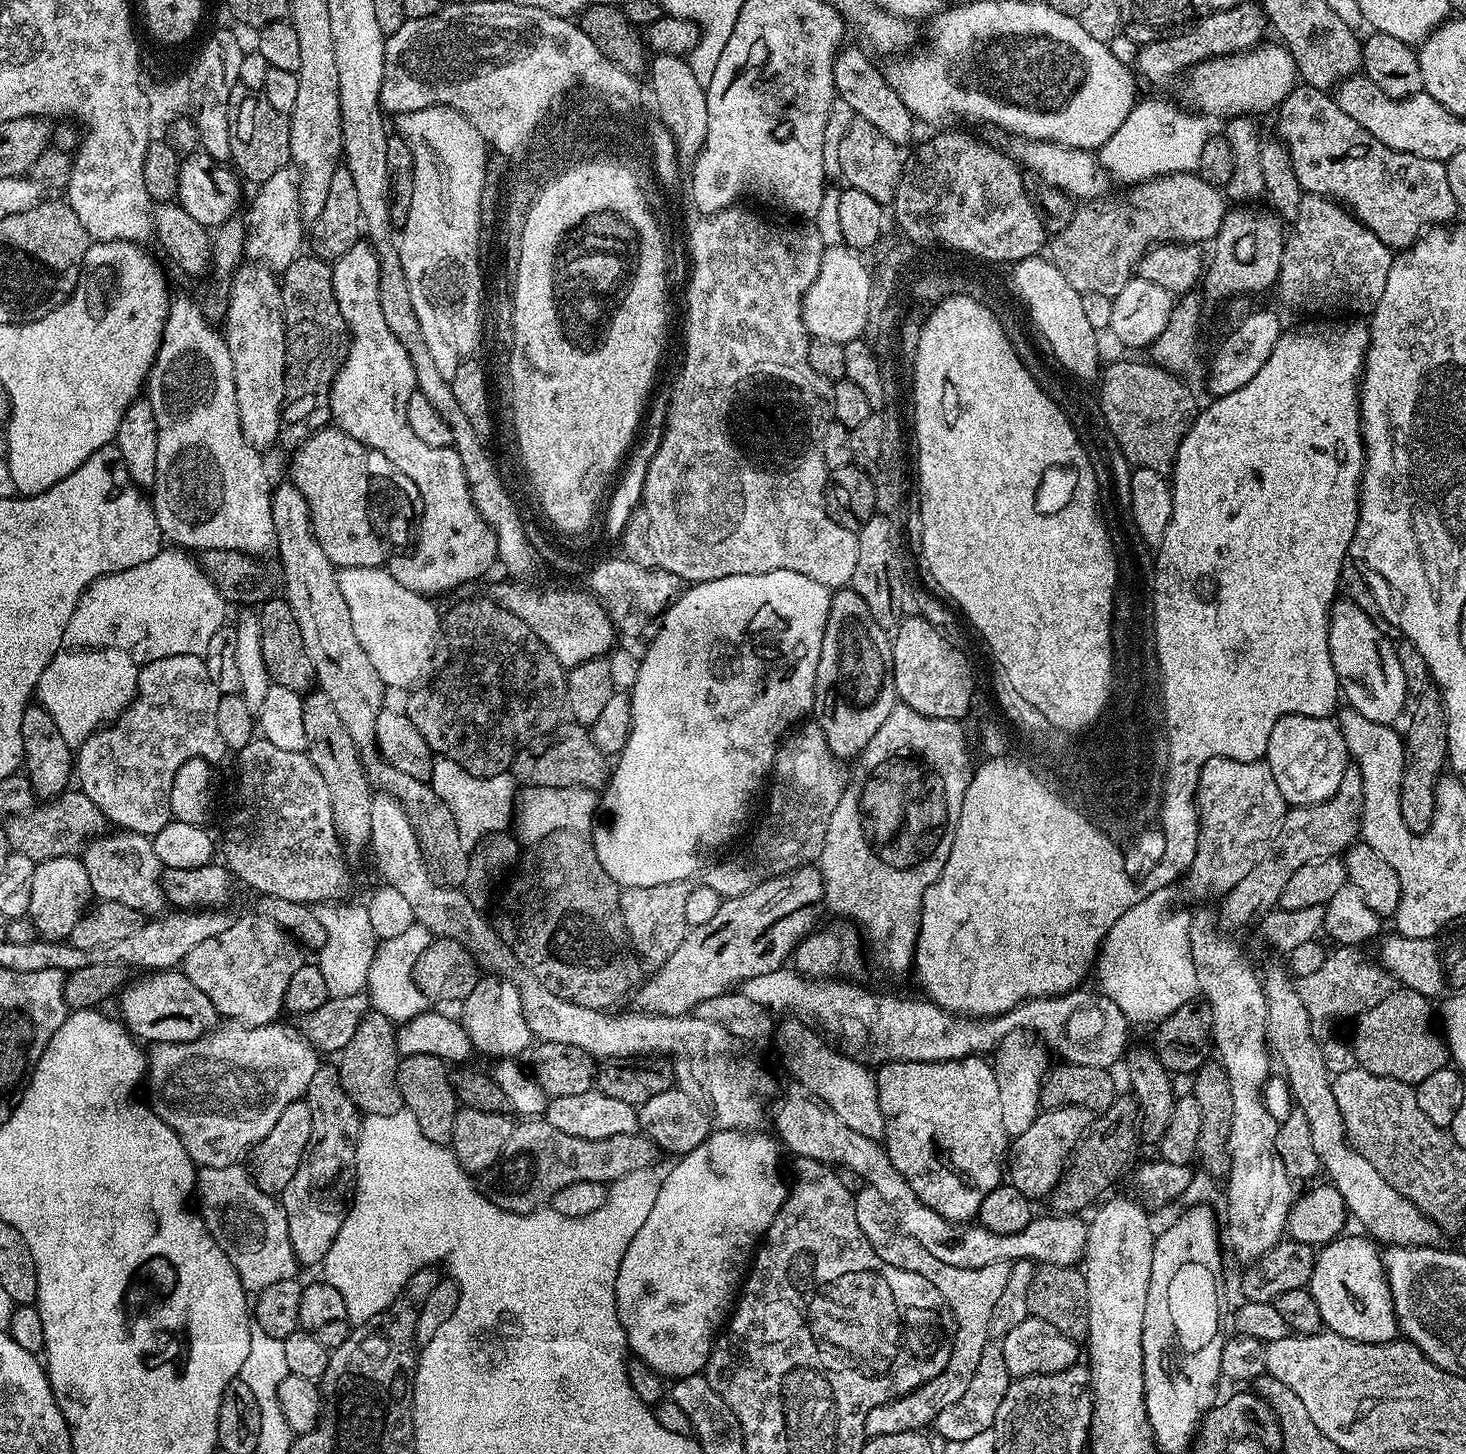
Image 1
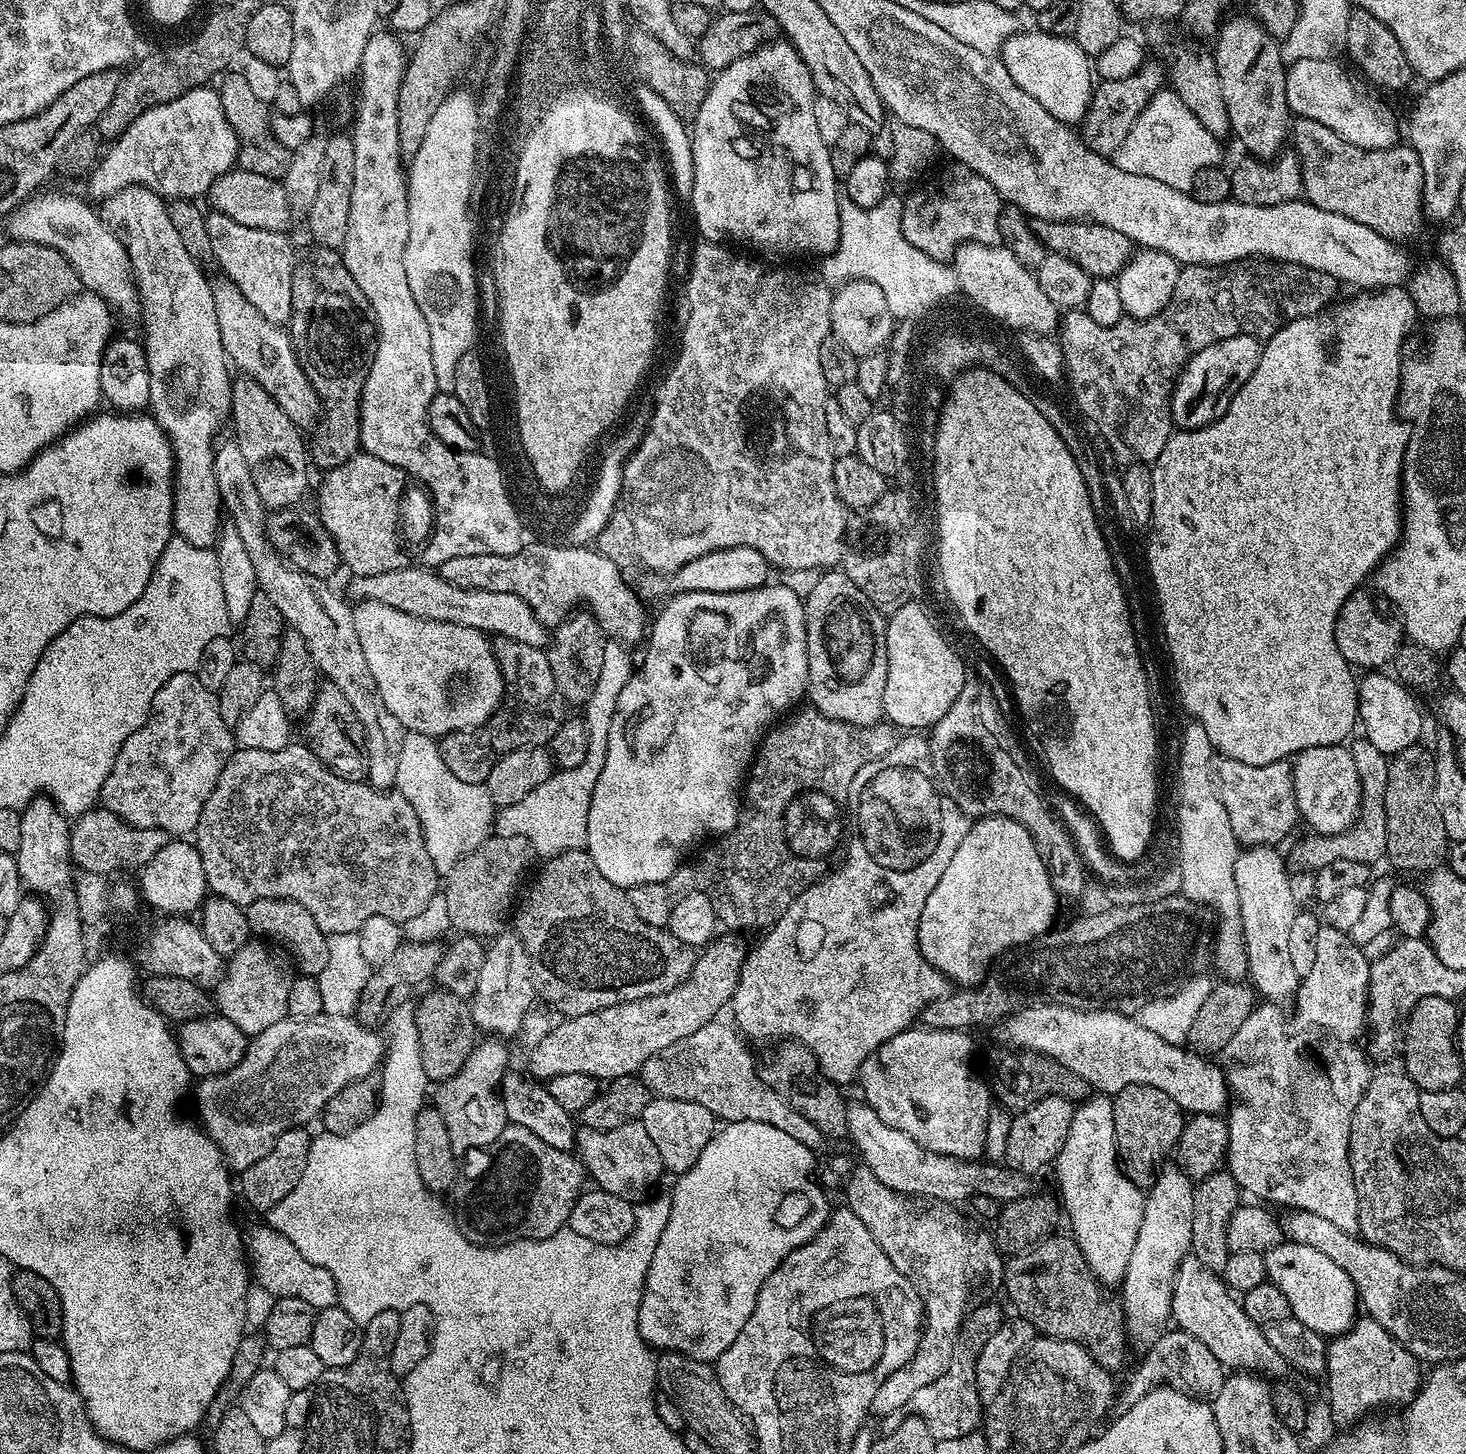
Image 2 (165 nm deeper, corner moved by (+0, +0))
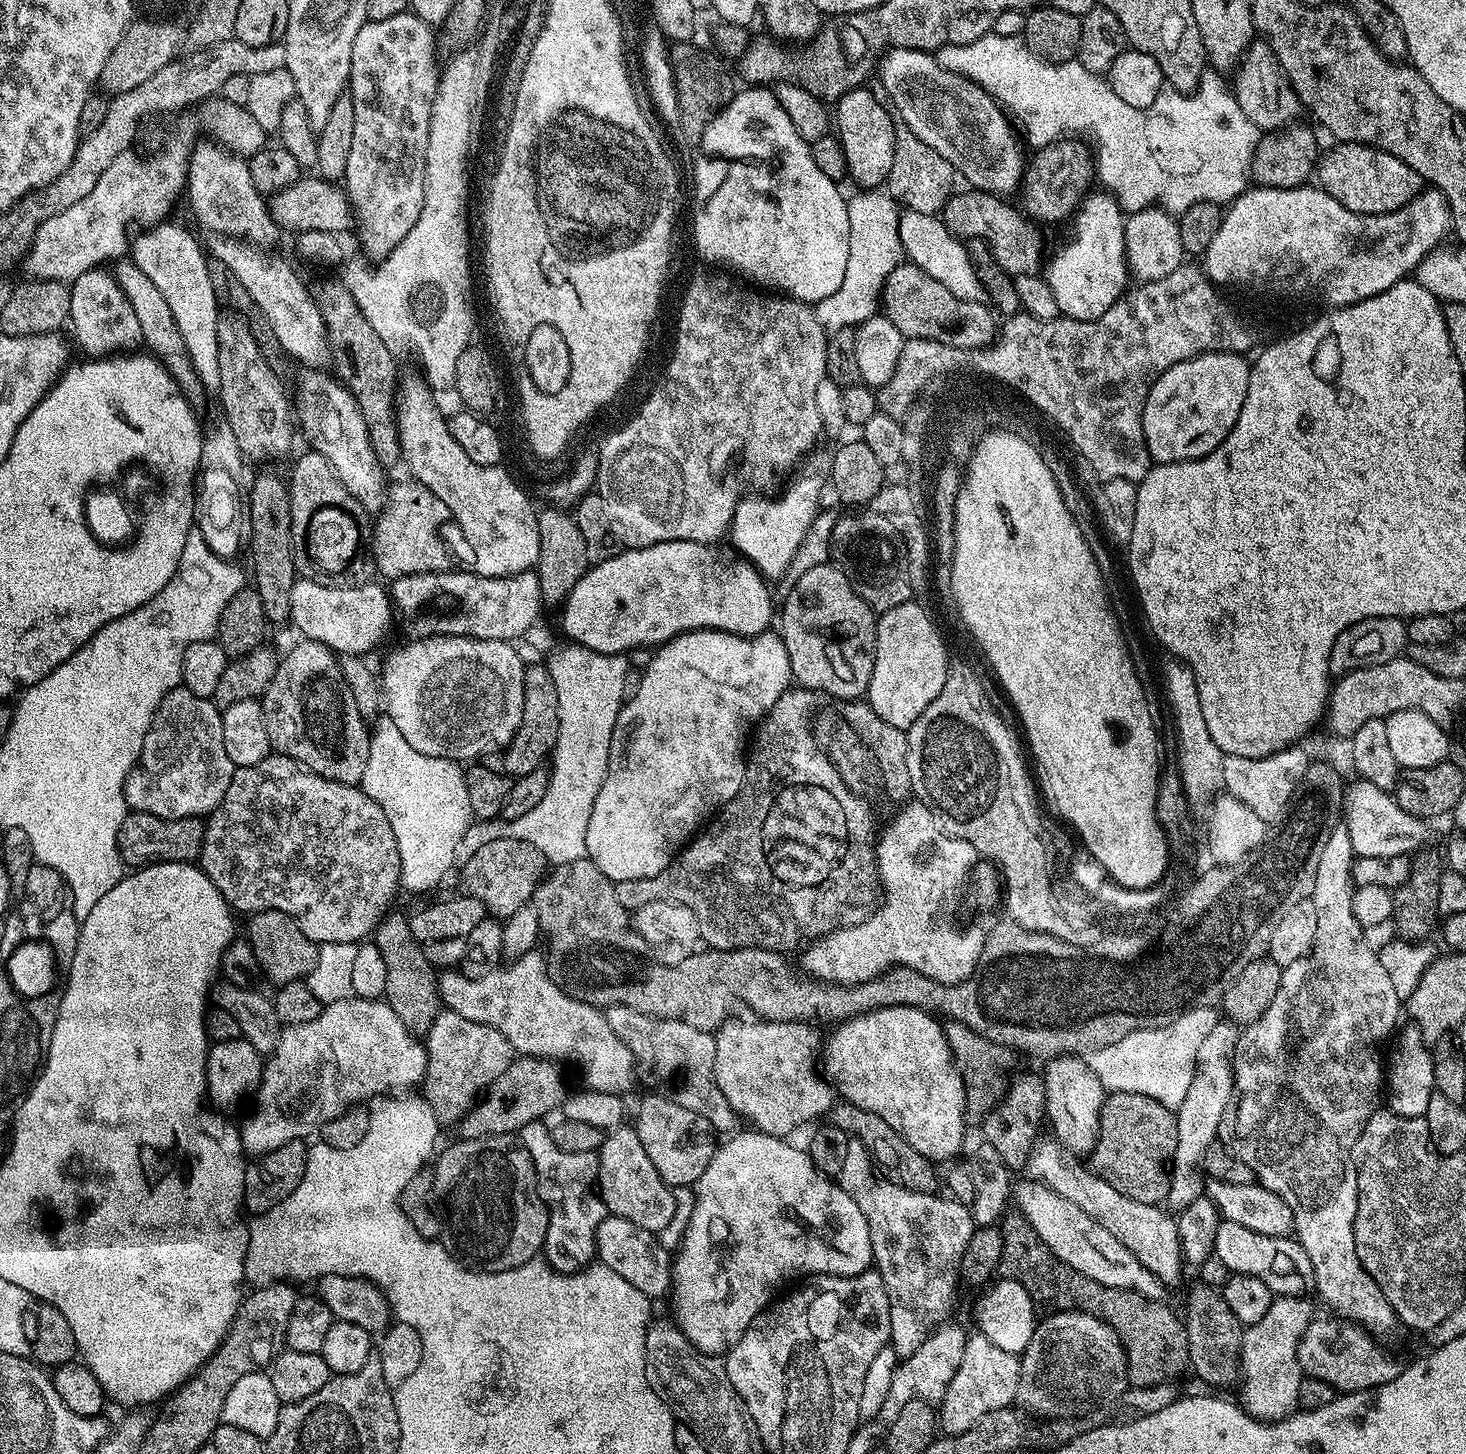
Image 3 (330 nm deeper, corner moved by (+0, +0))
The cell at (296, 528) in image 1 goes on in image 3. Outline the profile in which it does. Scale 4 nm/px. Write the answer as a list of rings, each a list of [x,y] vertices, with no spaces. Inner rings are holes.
[[[235,310],[221,311],[218,318],[218,374],[222,374],[218,399],[224,407],[223,419],[227,420],[230,430],[234,430],[234,438],[243,450],[245,457],[252,460],[280,460],[292,448],[292,428],[294,432],[294,408],[290,396],[284,393],[281,377],[270,370],[266,358],[262,358],[262,350],[258,350],[258,342],[254,342],[254,334],[248,321]]]

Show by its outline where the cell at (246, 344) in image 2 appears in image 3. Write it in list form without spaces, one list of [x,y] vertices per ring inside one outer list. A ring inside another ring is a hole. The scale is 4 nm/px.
[[[304,370],[301,373],[296,384],[296,396],[294,392],[294,416],[299,431],[301,428],[308,439],[307,447],[322,454],[322,458],[334,466],[334,474],[338,474],[342,486],[350,490],[361,509],[364,507],[371,514],[379,514],[384,508],[386,470],[374,454],[374,446],[366,430],[366,418],[362,418],[358,402],[339,379],[323,376],[325,373],[320,370]]]

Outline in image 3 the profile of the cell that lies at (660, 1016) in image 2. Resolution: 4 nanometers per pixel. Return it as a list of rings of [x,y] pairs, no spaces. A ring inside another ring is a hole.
[[[520,1056],[488,1087],[476,1107],[460,1121],[459,1134],[465,1140],[481,1140],[484,1136],[512,1136],[530,1122],[543,1121],[547,1112],[561,1107],[566,1099],[561,1065],[540,1056]]]

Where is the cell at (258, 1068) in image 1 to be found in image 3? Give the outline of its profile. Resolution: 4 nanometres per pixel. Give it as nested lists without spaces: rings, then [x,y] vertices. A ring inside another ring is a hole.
[[[383,999],[339,1000],[323,1005],[318,1018],[302,1022],[302,1026],[287,1025],[280,1033],[278,1046],[264,1065],[260,1086],[254,1097],[256,1112],[250,1113],[248,1121],[240,1128],[245,1153],[249,1157],[259,1158],[267,1152],[278,1150],[278,1146],[286,1146],[286,1142],[307,1141],[308,1136],[315,1137],[326,1122],[338,1118],[348,1108],[357,1107],[361,1102],[371,1101],[393,1090],[415,1089],[412,1087],[415,1084],[417,1087],[423,1081],[428,1070],[425,1045],[416,1040],[419,1039]]]

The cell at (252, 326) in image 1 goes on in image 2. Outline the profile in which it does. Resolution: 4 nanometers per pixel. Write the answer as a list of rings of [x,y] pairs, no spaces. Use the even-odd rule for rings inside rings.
[[[212,210],[207,213],[206,231],[210,233],[210,246],[215,263],[220,263],[220,270],[227,276],[242,294],[246,294],[246,302],[250,302],[270,322],[284,326],[292,318],[292,279],[296,265],[297,249],[292,249],[289,238],[283,232],[258,230],[254,226],[242,226],[242,222],[234,222],[234,218],[226,218],[226,214]]]

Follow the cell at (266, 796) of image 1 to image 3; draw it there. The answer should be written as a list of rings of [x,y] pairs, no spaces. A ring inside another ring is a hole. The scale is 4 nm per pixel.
[[[280,753],[269,754],[262,762],[255,763],[254,766],[237,768],[231,776],[230,786],[226,788],[226,794],[222,802],[213,812],[208,813],[204,825],[204,841],[198,866],[218,886],[218,894],[226,898],[226,902],[237,913],[251,914],[253,912],[262,912],[264,910],[278,910],[288,914],[290,918],[300,924],[302,933],[313,940],[316,945],[329,944],[330,942],[346,942],[347,944],[359,945],[367,941],[375,933],[380,921],[388,915],[393,907],[392,899],[396,892],[401,891],[400,887],[400,859],[398,850],[394,842],[394,834],[386,822],[386,816],[370,798],[364,790],[357,785],[334,782],[332,779],[322,778],[316,772],[308,770],[297,760],[290,759]]]

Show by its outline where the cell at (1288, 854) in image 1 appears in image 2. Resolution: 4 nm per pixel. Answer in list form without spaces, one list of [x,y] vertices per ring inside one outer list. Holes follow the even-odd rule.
[[[1363,738],[1356,739],[1351,741],[1350,749],[1355,768],[1358,769],[1358,778],[1361,780],[1359,819],[1352,828],[1348,828],[1337,836],[1308,834],[1305,840],[1298,841],[1292,848],[1292,860],[1290,856],[1290,864],[1293,869],[1301,868],[1308,874],[1314,874],[1322,866],[1330,866],[1330,862],[1339,860],[1376,866],[1380,859],[1383,861],[1388,855],[1385,799],[1390,760],[1382,750],[1378,750],[1378,746],[1374,746],[1374,742]]]

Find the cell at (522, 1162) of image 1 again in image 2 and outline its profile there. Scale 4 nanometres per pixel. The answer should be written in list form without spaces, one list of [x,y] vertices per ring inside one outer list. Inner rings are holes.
[[[508,1124],[492,1143],[490,1155],[492,1165],[485,1170],[480,1185],[473,1190],[472,1204],[464,1208],[463,1223],[476,1223],[472,1229],[467,1229],[466,1235],[469,1240],[475,1240],[477,1244],[483,1245],[489,1243],[488,1235],[501,1236],[499,1239],[504,1242],[541,1240],[550,1238],[567,1225],[570,1210],[574,1210],[574,1202],[586,1188],[586,1169],[572,1152],[554,1150],[554,1146],[530,1134],[526,1126]]]

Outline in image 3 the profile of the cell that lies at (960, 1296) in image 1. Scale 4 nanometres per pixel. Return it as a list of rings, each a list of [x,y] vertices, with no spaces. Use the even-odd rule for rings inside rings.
[[[852,1138],[849,1139],[846,1146],[846,1159],[842,1170],[838,1177],[838,1183],[842,1190],[846,1190],[846,1194],[850,1194],[850,1198],[854,1198],[854,1202],[858,1202],[858,1210],[862,1210],[862,1214],[866,1214],[866,1222],[870,1226],[870,1242],[872,1243],[872,1259],[874,1261],[875,1271],[879,1272],[882,1282],[886,1286],[886,1294],[890,1302],[890,1334],[892,1335],[891,1343],[894,1345],[897,1357],[907,1358],[916,1352],[927,1338],[929,1332],[933,1328],[945,1323],[949,1319],[948,1316],[952,1312],[952,1299],[956,1296],[956,1287],[961,1287],[962,1277],[960,1275],[960,1259],[964,1257],[966,1250],[966,1242],[970,1242],[974,1231],[974,1221],[969,1205],[960,1204],[957,1200],[945,1198],[943,1200],[940,1194],[930,1192],[911,1192],[902,1186],[898,1186],[893,1180],[889,1180],[887,1175],[881,1174],[878,1171],[877,1165],[874,1163],[872,1155],[866,1150],[866,1146],[861,1140]]]

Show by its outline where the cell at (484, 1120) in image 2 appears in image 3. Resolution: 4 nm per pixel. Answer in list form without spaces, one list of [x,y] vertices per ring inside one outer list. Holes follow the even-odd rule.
[[[447,1010],[434,1018],[426,1034],[426,1051],[428,1070],[422,1081],[422,1095],[444,1126],[459,1125],[514,1059],[510,1042],[498,1030]]]

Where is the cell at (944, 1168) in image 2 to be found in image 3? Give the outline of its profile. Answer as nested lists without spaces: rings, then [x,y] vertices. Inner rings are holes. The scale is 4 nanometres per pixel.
[[[1025,1178],[1021,1184],[1019,1181],[1014,1188],[1014,1204],[1034,1226],[1038,1238],[1042,1238],[1042,1242],[1046,1242],[1066,1266],[1078,1270],[1078,1274],[1086,1274],[1086,1278],[1094,1278],[1094,1282],[1102,1282],[1102,1286],[1137,1292],[1151,1300],[1165,1299],[1166,1285],[1153,1272],[1146,1270],[1146,1266],[1142,1266],[1142,1262],[1138,1262],[1138,1258],[1134,1258],[1134,1254],[1130,1254],[1110,1230],[1106,1230],[1106,1226],[1094,1222],[1086,1210],[1062,1198],[1062,1194],[1047,1184],[1031,1178]]]

